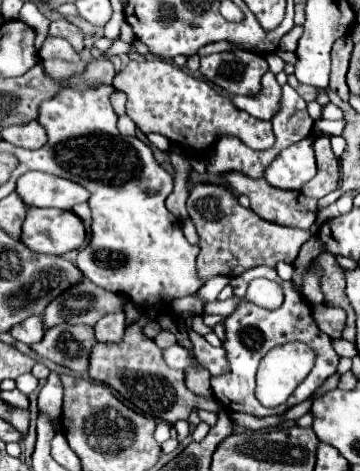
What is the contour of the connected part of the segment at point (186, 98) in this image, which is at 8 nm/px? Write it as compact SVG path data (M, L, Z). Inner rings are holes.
M162 58L130 60L128 66L116 74L114 86L120 88L122 92L126 92L126 96L128 96L126 114L134 120L134 124L142 132L158 132L158 134L166 136L170 142L180 144L182 148L190 148L194 152L208 150L210 144L216 142L216 138L220 138L222 134L238 136L252 150L268 150L274 146L274 132L272 132L272 124L268 120L258 120L254 116L250 116L248 112L234 108L230 98L222 93L222 88L205 78L197 78L184 72L182 68L178 68L176 64L172 64L168 60L162 60Z

